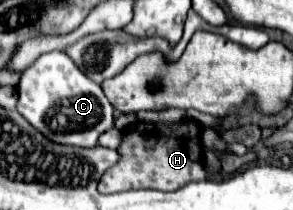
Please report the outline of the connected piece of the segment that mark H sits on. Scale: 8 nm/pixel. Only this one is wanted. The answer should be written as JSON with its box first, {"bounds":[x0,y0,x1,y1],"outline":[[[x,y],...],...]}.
{"bounds":[98,120,222,194],"outline":[[[184,120],[180,124],[146,124],[138,122],[132,128],[126,130],[124,142],[118,148],[122,154],[122,162],[118,166],[112,166],[102,176],[98,190],[102,194],[112,192],[124,192],[134,188],[154,188],[154,190],[176,190],[178,186],[184,186],[190,180],[198,178],[222,178],[220,174],[208,174],[202,162],[202,146],[198,138],[200,130],[190,120]]]}

